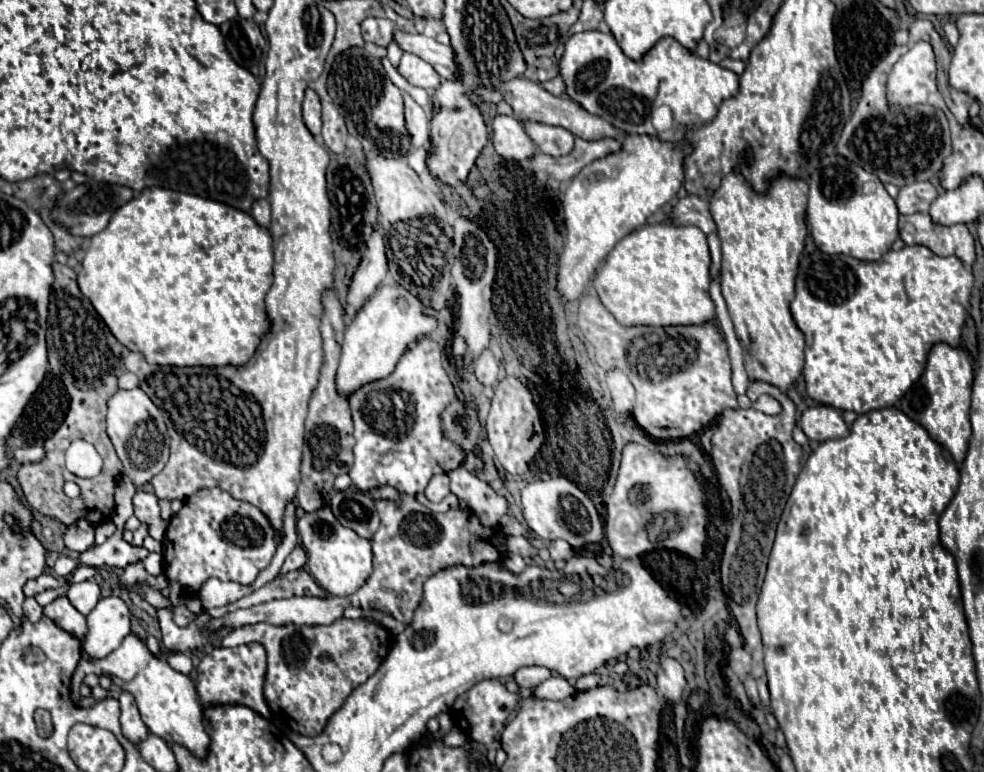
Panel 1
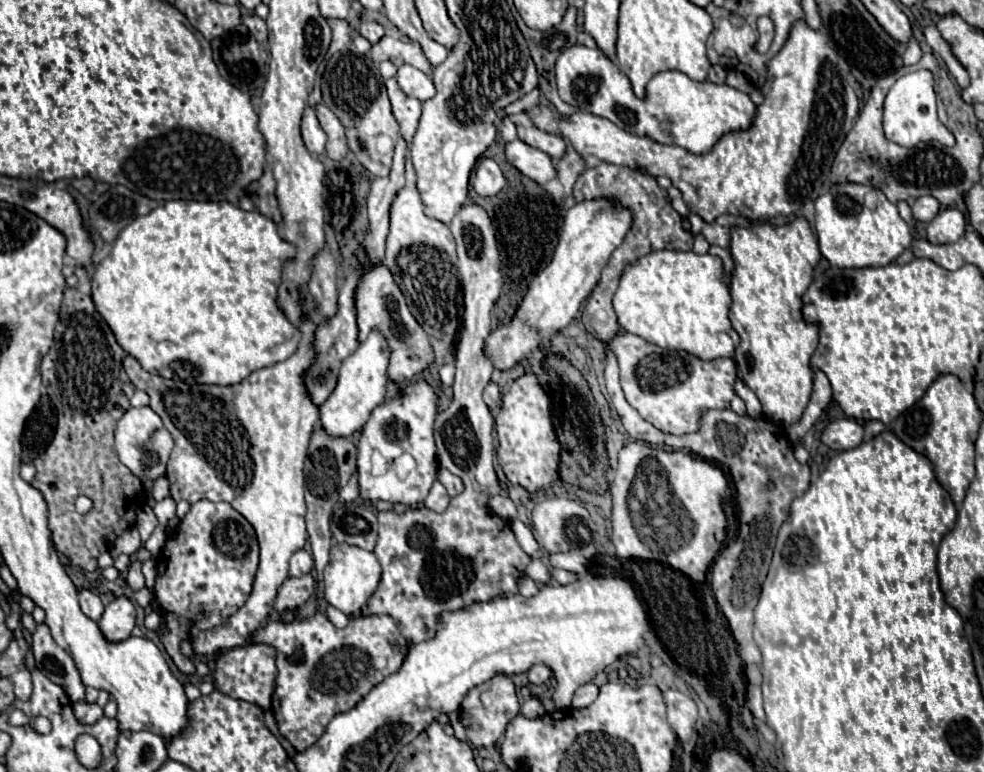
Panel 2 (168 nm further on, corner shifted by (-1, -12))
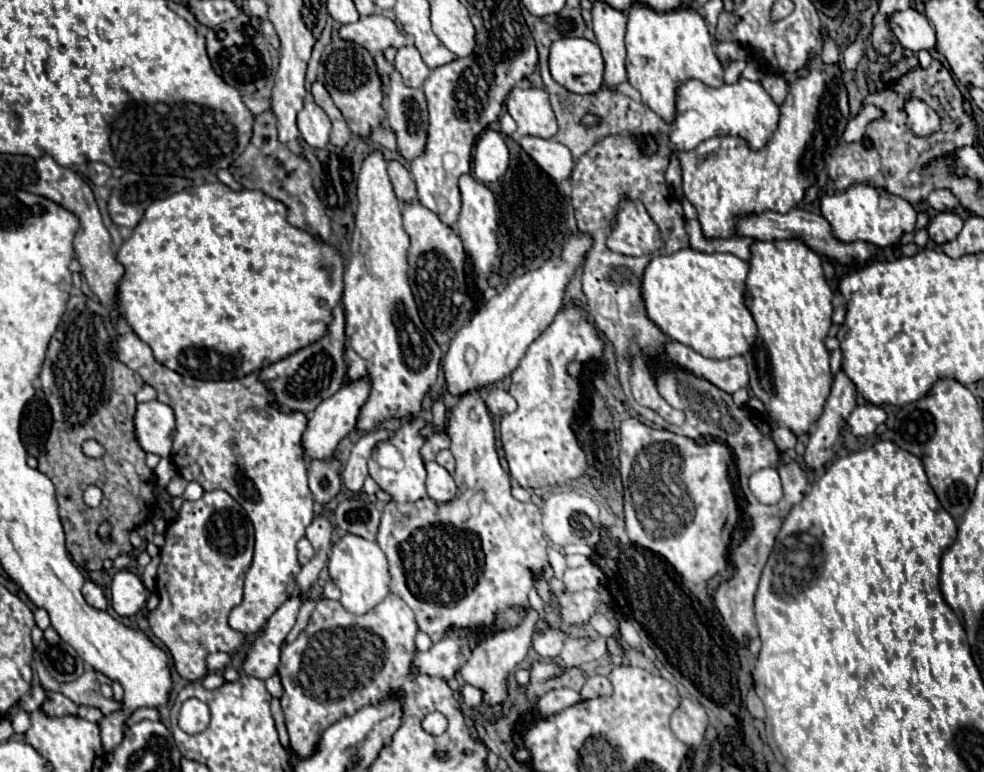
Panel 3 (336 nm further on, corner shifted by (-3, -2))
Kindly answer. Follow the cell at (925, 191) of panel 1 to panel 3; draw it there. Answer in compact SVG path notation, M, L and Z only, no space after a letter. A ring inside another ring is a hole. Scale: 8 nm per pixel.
M939 189L939 191L931 191L931 195L927 197L927 203L929 203L929 207L931 209L935 209L935 211L953 211L953 209L957 209L957 205L959 205L959 201L955 199L955 195L951 195L951 191L947 191L947 189Z

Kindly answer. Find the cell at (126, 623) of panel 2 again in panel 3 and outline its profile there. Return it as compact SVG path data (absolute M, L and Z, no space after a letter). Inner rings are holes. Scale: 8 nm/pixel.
M119 571L111 583L111 607L121 617L133 617L147 601L147 589L135 573Z

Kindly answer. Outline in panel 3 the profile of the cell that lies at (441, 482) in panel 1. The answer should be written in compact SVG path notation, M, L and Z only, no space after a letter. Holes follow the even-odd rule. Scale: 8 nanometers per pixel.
M435 461L427 463L425 467L427 467L427 495L437 503L451 501L457 493L457 487L447 469Z

